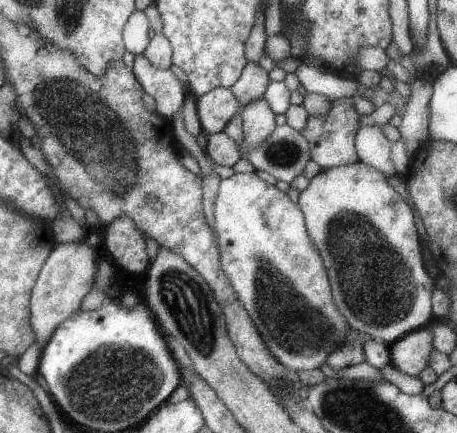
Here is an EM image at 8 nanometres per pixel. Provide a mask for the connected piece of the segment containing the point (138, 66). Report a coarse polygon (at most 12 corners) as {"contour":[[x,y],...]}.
{"contour":[[143,54],[132,71],[155,112],[172,121],[188,97],[170,69]]}

